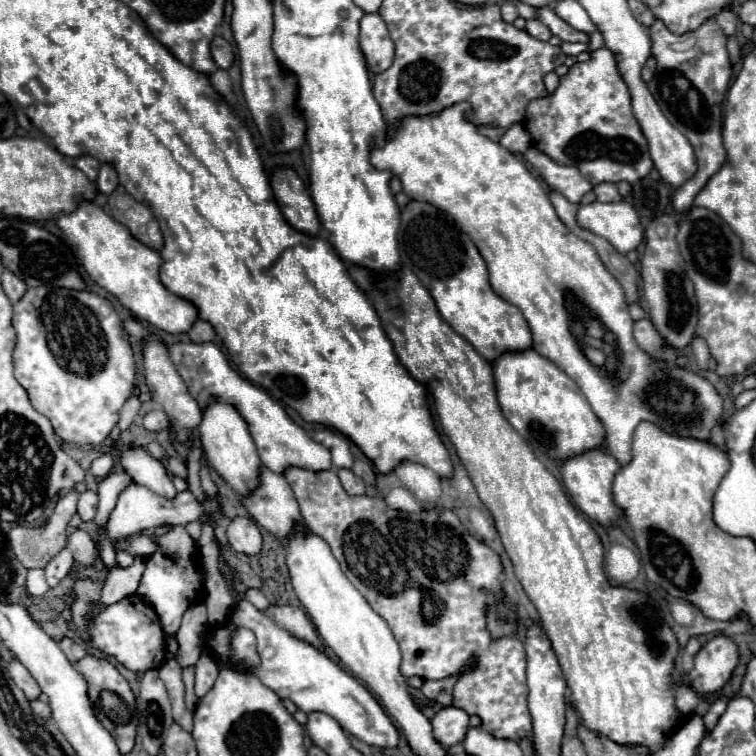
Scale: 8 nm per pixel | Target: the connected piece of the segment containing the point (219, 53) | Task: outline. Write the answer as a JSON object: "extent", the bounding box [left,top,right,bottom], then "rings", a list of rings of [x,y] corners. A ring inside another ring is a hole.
{"extent":[211,37,233,69],"rings":[[[215,37],[211,41],[211,55],[221,69],[229,69],[233,63],[233,47],[223,37]]]}

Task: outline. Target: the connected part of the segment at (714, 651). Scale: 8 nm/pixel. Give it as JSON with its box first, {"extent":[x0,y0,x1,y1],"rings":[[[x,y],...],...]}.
{"extent":[681,635,739,695],"rings":[[[717,635],[695,655],[693,671],[685,673],[681,681],[693,685],[699,695],[719,691],[729,681],[737,661],[739,651],[735,641],[731,637]]]}

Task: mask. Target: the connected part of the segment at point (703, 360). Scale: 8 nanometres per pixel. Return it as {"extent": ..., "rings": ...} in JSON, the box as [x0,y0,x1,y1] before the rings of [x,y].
{"extent":[693,337,709,371],"rings":[[[695,337],[695,345],[693,347],[693,353],[695,353],[695,359],[697,359],[697,365],[701,371],[707,369],[707,363],[709,363],[709,349],[707,349],[707,343],[701,339],[701,337]]]}

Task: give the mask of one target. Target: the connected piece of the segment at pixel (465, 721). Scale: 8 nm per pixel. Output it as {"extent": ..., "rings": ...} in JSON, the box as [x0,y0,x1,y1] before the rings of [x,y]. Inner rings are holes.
{"extent":[431,707,469,747],"rings":[[[443,707],[433,719],[431,725],[435,729],[435,737],[443,741],[443,745],[453,747],[463,741],[469,729],[469,715],[457,707]]]}

